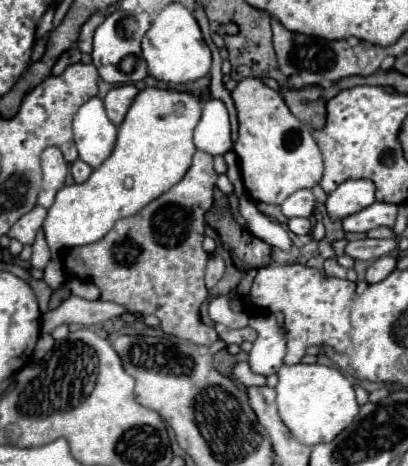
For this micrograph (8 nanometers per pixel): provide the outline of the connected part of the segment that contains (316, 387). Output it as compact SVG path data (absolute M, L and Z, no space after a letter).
M320 363L282 365L278 377L280 377L276 385L278 415L290 429L294 439L298 439L304 445L312 447L318 443L334 441L358 415L354 387L348 381L348 377L334 367L326 367Z

